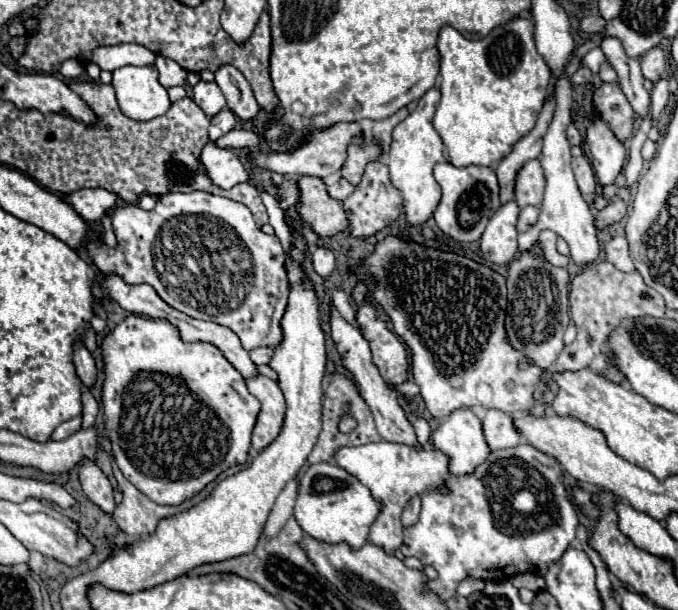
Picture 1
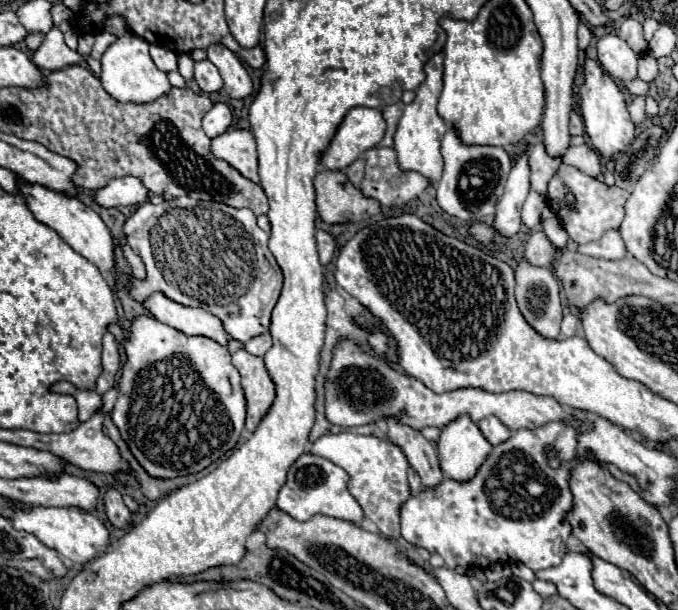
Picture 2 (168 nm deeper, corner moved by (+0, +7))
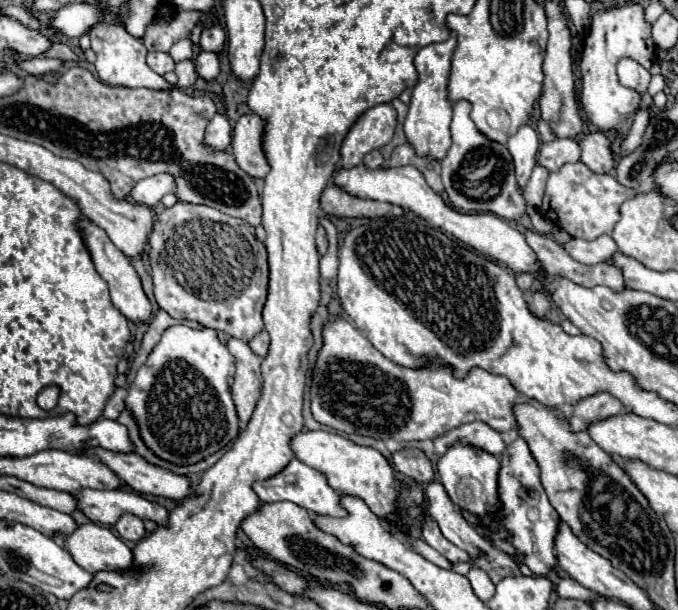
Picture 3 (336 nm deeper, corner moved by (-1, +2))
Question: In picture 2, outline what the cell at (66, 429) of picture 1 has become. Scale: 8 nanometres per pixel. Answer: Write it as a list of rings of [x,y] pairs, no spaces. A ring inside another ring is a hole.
[[[61,384],[61,386],[65,386],[65,390],[77,398],[77,404],[79,404],[79,420],[81,422],[89,420],[95,412],[99,412],[103,408],[103,400],[101,400],[101,396],[97,392],[77,390],[71,384]]]

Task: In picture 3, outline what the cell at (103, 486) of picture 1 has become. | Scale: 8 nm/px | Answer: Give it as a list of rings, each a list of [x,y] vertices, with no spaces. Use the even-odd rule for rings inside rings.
[[[122,513],[114,527],[116,527],[116,531],[118,531],[118,535],[120,535],[122,539],[132,541],[132,543],[140,541],[140,539],[144,537],[144,533],[146,533],[142,519],[136,517],[136,515],[132,515],[132,513]]]

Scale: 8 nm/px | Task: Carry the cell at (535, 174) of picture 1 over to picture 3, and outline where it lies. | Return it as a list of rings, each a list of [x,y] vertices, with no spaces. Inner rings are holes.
[[[556,139],[544,143],[538,153],[538,165],[548,169],[550,173],[558,171],[566,163],[576,163],[580,159],[580,147],[574,139]]]

